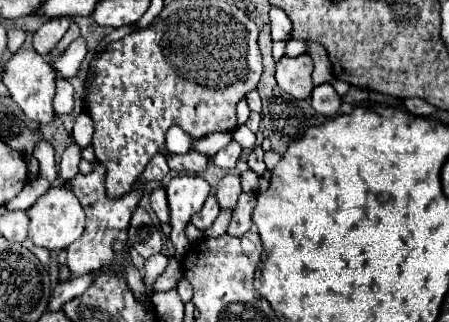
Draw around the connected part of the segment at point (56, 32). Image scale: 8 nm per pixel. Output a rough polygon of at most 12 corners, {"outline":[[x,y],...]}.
{"outline":[[55,18],[33,34],[33,48],[49,54],[71,20]]}

